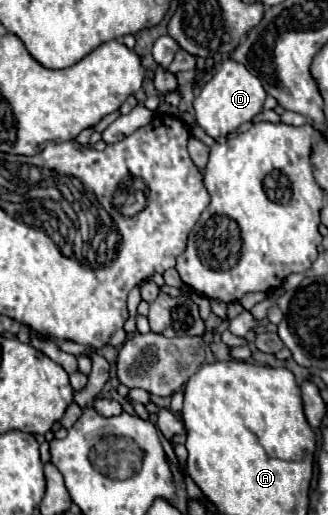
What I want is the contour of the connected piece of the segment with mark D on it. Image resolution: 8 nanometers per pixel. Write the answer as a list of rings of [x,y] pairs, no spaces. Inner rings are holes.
[[[225,60],[219,72],[203,86],[201,94],[195,98],[195,118],[197,124],[213,138],[235,132],[243,122],[253,120],[265,104],[265,88],[257,76],[253,76],[245,66],[233,60]]]

